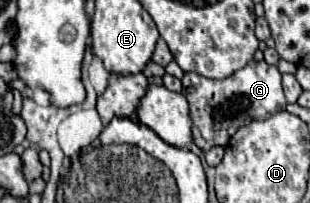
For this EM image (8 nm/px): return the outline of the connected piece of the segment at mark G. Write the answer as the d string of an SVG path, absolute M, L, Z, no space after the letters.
M248 61L246 67L238 69L236 73L232 73L226 79L208 79L196 73L184 73L182 77L182 95L188 99L190 103L190 119L192 119L192 137L194 143L206 153L212 147L226 147L230 141L230 135L234 135L240 127L248 125L250 121L256 119L266 119L278 111L286 109L286 97L284 97L284 89L282 89L282 75L278 71L276 65L268 65L266 61Z

